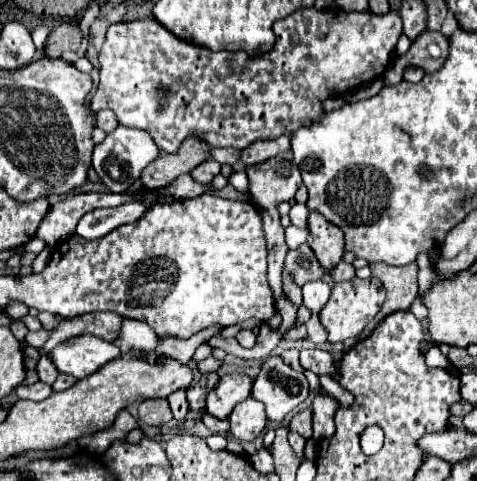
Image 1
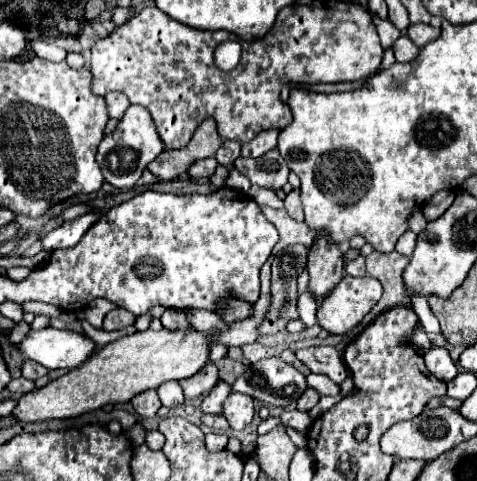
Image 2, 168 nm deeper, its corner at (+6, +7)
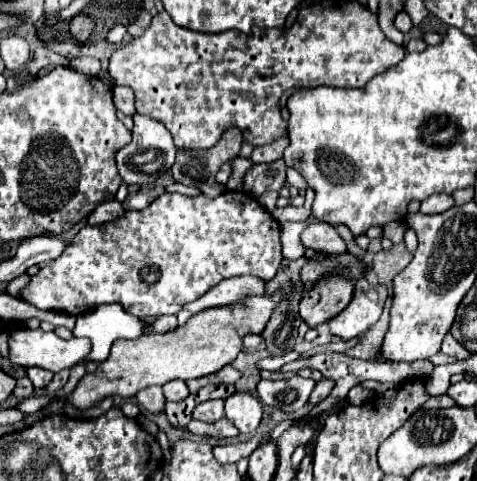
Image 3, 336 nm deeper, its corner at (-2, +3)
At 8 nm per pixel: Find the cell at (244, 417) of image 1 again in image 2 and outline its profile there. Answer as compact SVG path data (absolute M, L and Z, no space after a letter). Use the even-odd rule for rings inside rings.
M230 392L230 396L224 400L224 418L228 420L232 430L244 430L254 416L254 402L250 396L240 392Z

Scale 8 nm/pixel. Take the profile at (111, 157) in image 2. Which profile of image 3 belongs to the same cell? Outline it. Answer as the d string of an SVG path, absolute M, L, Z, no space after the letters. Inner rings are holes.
M136 114L134 116L132 142L116 152L118 174L120 174L124 184L138 184L138 186L152 184L152 182L156 182L156 178L160 178L164 172L168 172L172 168L176 152L178 150L176 150L176 146L172 142L172 134L168 132L168 128L164 124L152 120L150 116Z

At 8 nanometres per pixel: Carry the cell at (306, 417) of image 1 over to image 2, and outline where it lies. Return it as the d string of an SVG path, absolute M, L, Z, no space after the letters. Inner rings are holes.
M308 388L308 390L300 396L300 400L298 400L298 410L308 412L308 410L318 402L318 398L320 398L320 394L318 394L314 388Z

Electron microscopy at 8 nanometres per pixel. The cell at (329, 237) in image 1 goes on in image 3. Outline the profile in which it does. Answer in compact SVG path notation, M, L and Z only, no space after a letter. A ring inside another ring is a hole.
M328 276L328 280L320 280L316 288L308 288L308 292L304 292L300 302L300 318L310 328L318 328L348 306L352 292L352 280L344 280L344 276Z

